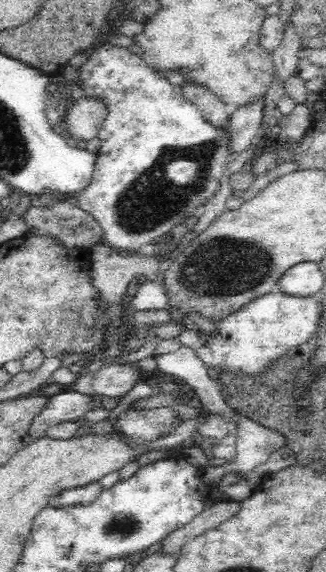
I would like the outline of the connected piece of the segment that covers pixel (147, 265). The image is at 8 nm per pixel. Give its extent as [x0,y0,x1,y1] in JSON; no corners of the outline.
[92,243,160,303]

